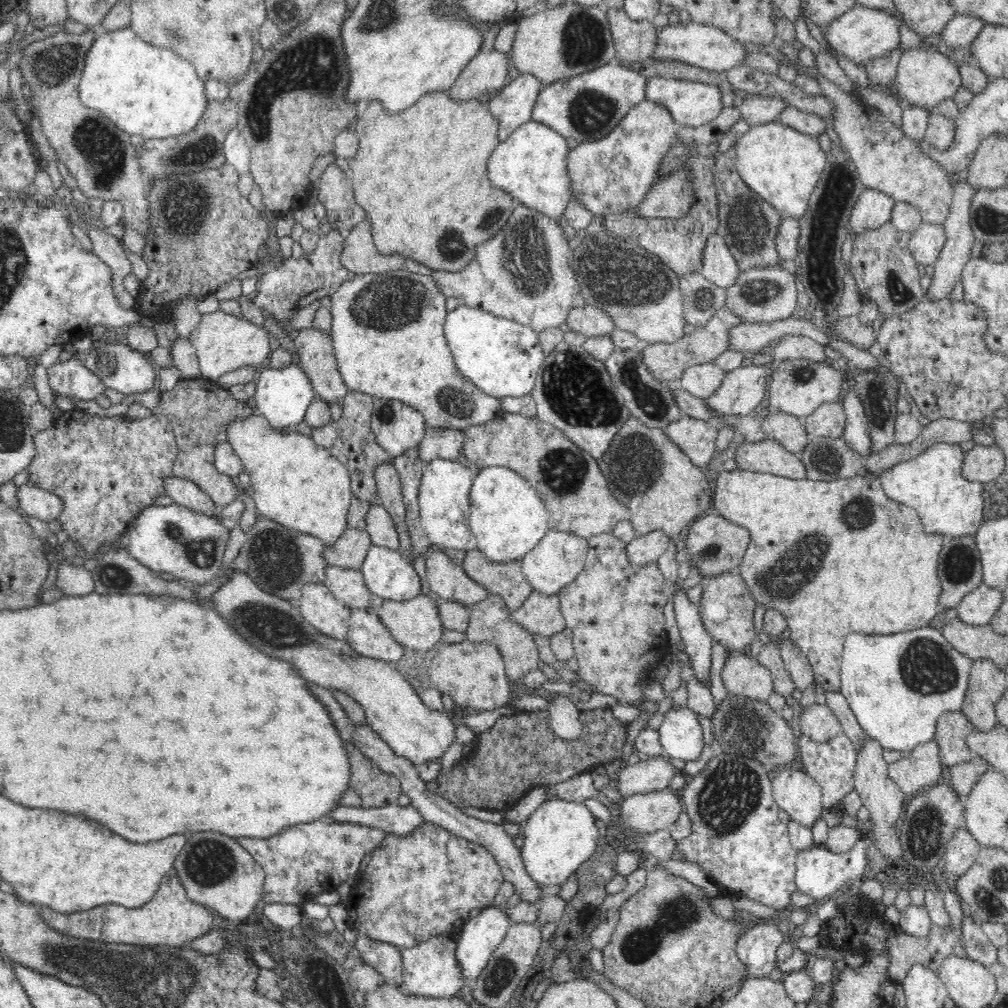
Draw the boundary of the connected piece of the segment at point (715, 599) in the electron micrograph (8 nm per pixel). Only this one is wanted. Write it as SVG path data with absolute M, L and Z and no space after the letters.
M737 572L716 575L706 581L703 592L698 608L704 629L714 642L724 645L730 652L743 653L744 647L759 635L754 627L755 599L749 594L744 579Z

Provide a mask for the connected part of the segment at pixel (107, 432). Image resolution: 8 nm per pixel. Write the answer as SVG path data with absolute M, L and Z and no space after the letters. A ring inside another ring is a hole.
M71 409L64 412L60 412L56 417L52 425L43 431L34 431L34 446L36 447L36 456L34 456L33 462L28 465L28 472L30 473L30 483L37 485L38 487L52 492L61 503L63 504L62 512L60 516L56 516L65 530L65 538L78 542L80 546L83 546L87 557L94 556L100 547L110 547L116 540L122 540L122 536L126 536L135 524L136 518L140 515L144 509L149 508L154 500L160 496L166 496L164 491L164 480L170 478L173 475L172 468L173 462L176 459L176 452L178 447L176 446L176 435L174 435L174 429L170 424L167 416L155 415L153 412L150 416L142 419L132 419L126 415L116 415L112 417L100 418L94 414L86 413L80 409Z

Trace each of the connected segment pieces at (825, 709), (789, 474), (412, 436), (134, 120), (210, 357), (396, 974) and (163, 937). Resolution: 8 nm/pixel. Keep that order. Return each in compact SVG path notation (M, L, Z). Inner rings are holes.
M811 704L799 710L797 719L801 732L818 743L842 733L842 725L826 704Z
M764 438L754 442L744 440L732 459L736 460L738 469L792 480L807 479L807 471L800 456L786 450L774 439Z
M375 399L372 406L370 428L376 435L380 446L393 458L401 455L408 448L418 447L424 438L424 417L414 407L390 399Z
M131 27L110 32L99 30L82 64L77 98L84 105L102 112L120 130L128 134L138 134L145 140L171 139L191 132L208 104L204 93L204 81L198 76L192 64L170 49L156 47L143 41Z
M218 309L213 313L202 314L198 326L190 332L188 339L197 352L200 378L218 381L218 378L226 372L238 370L242 366L256 367L258 364L262 364L272 352L269 337L270 334L266 329L255 325L248 319L227 314Z
M360 933L354 948L358 951L359 959L376 969L386 983L402 982L404 976L402 950L392 944L370 939Z
M166 873L158 892L140 908L126 908L107 903L102 908L101 940L105 943L136 944L140 946L182 947L212 930L214 916L210 909L188 898L186 889L176 874Z

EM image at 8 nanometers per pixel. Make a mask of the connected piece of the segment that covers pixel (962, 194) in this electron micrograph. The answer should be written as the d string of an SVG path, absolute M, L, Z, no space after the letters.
M960 180L953 185L952 206L950 207L948 216L943 224L946 233L946 242L942 247L942 250L940 250L938 260L936 260L933 265L935 272L932 283L925 292L925 294L928 295L928 299L932 301L934 299L946 298L948 294L950 294L953 286L961 280L964 266L966 262L968 262L968 259L970 259L970 254L972 254L970 250L972 250L972 246L974 246L976 240L970 222L970 206L975 191L974 187L966 180Z

